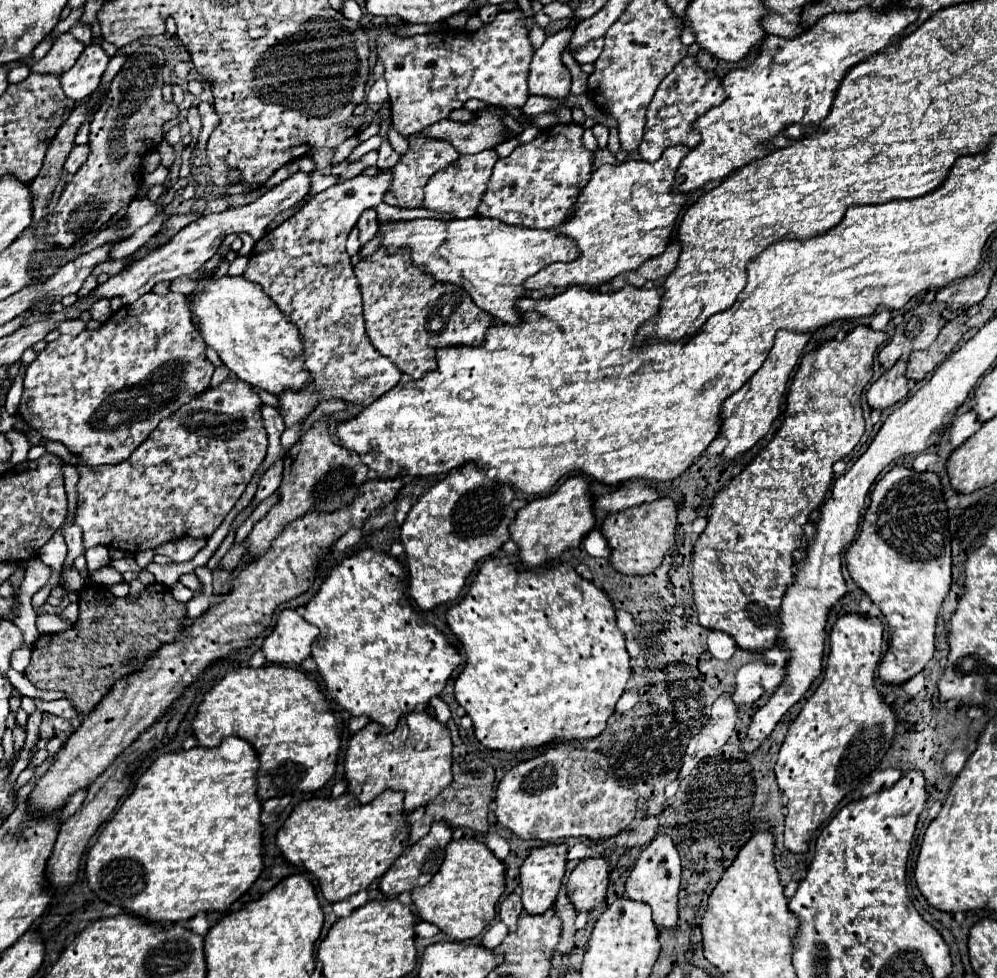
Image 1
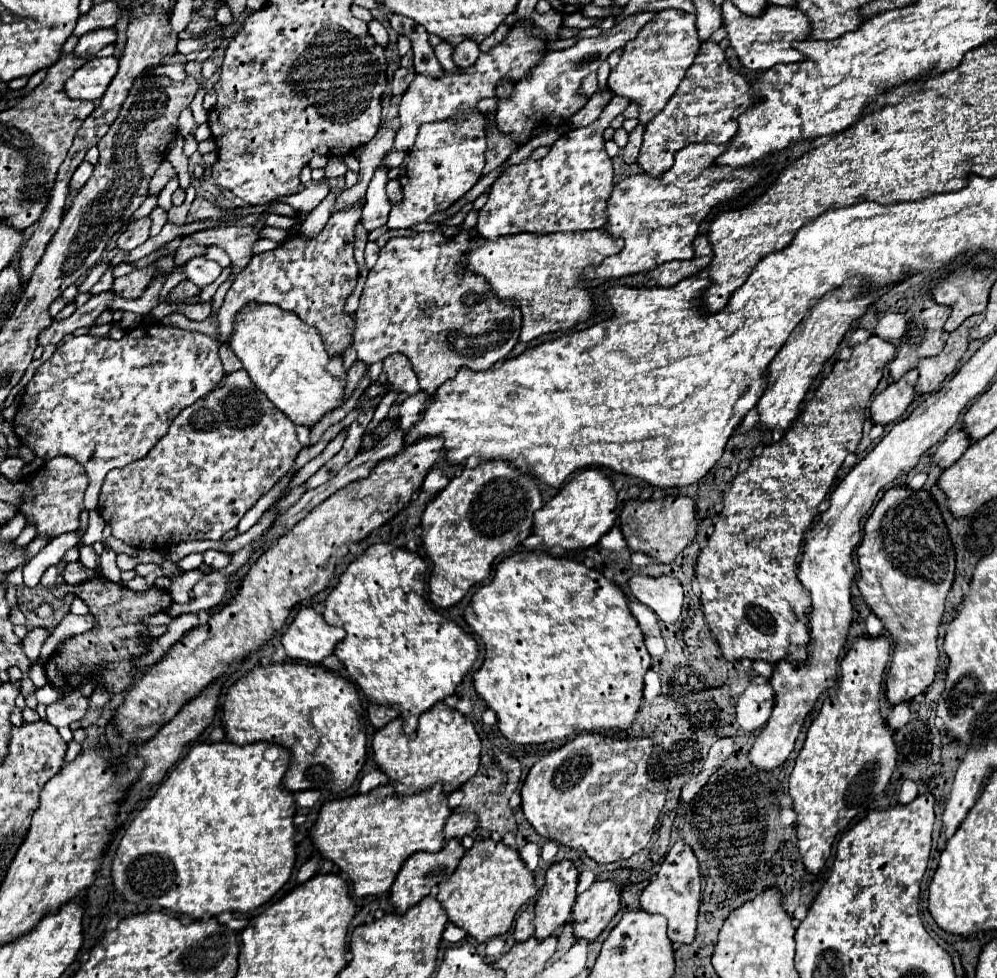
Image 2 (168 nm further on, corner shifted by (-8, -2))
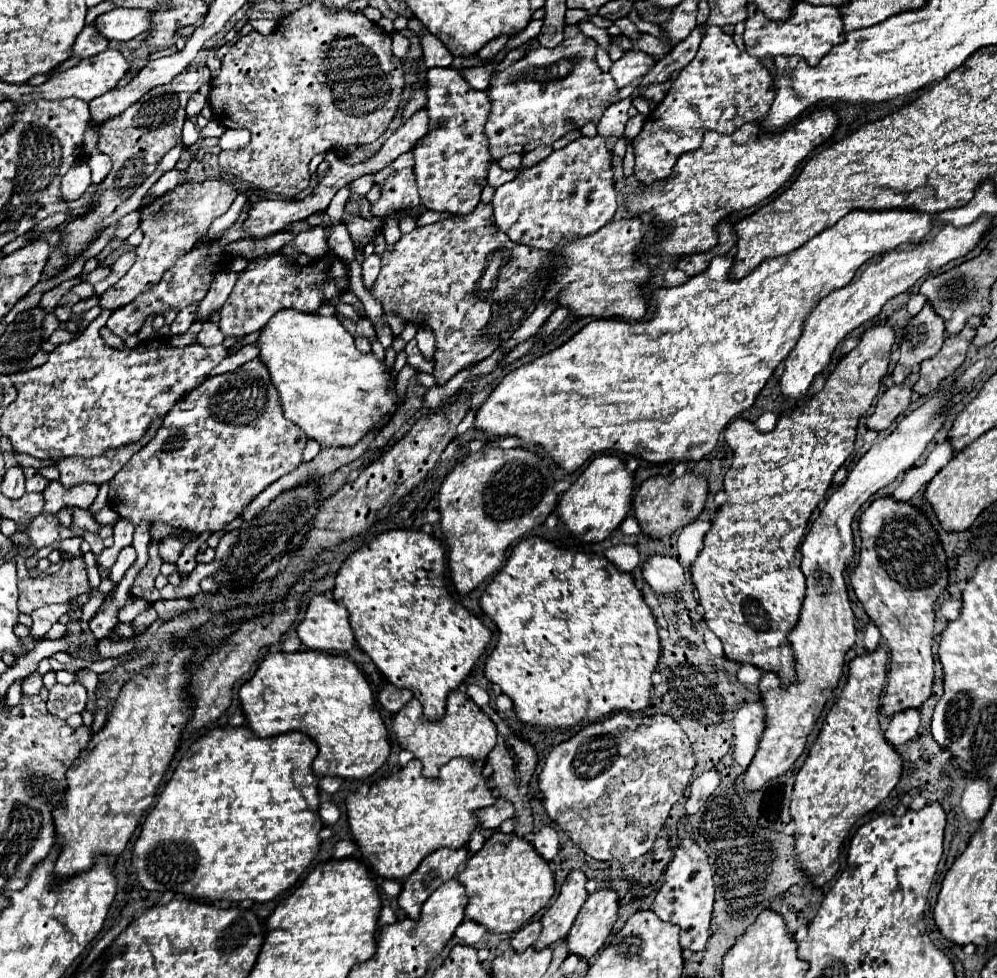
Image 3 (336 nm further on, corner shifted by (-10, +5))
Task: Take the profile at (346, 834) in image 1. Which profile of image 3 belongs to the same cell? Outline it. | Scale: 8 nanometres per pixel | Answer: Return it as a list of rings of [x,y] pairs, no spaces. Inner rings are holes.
[[[453,758],[451,762],[445,764],[445,768],[441,768],[437,780],[425,780],[421,776],[421,762],[411,760],[405,768],[401,768],[401,772],[373,784],[365,796],[357,792],[349,794],[345,800],[345,808],[347,808],[349,832],[359,848],[361,860],[373,868],[373,874],[377,878],[403,880],[417,868],[417,862],[421,862],[433,850],[465,846],[469,834],[477,828],[477,820],[471,814],[493,802],[495,796],[487,786],[487,780],[481,776],[481,768],[477,768],[471,760]]]

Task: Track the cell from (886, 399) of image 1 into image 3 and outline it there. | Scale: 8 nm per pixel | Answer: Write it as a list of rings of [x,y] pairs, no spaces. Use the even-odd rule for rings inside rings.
[[[915,376],[907,378],[903,384],[895,384],[889,388],[877,402],[875,412],[867,418],[867,428],[871,430],[885,430],[893,424],[893,420],[907,410],[911,404],[911,386],[915,382]]]

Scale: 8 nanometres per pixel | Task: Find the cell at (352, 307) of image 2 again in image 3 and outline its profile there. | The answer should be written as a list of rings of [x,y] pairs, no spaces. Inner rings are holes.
[[[283,308],[259,330],[259,360],[267,366],[273,386],[277,388],[285,418],[293,420],[303,432],[323,446],[355,446],[383,416],[395,412],[395,390],[387,392],[389,370],[375,354],[361,354],[353,344],[353,336],[345,330],[337,316],[301,314],[293,308]]]

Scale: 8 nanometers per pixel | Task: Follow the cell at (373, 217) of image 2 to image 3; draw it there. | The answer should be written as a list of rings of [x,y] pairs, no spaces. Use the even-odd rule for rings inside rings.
[[[387,216],[385,218],[385,226],[383,226],[383,232],[385,232],[385,236],[387,236],[387,244],[393,244],[397,238],[399,238],[399,228],[397,228],[397,224],[395,224],[395,218],[393,216]]]

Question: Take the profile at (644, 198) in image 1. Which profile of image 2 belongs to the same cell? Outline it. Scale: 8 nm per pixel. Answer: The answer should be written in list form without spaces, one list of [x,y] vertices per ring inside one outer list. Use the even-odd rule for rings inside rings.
[[[691,143],[675,153],[673,167],[661,179],[641,173],[617,183],[607,205],[609,223],[605,231],[615,237],[623,237],[625,247],[621,253],[605,259],[601,267],[587,267],[585,277],[619,279],[625,275],[649,271],[673,259],[693,259],[693,241],[699,233],[699,223],[705,221],[709,211],[719,203],[727,203],[745,195],[769,175],[769,169],[765,167],[731,169],[717,165],[715,159],[725,149],[727,145]]]

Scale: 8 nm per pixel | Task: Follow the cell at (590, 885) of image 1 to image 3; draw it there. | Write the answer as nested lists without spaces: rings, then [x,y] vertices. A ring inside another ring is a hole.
[[[603,888],[589,894],[577,914],[577,920],[573,922],[573,928],[567,934],[569,952],[585,958],[593,956],[611,934],[617,920],[617,910],[619,896],[615,890]]]

